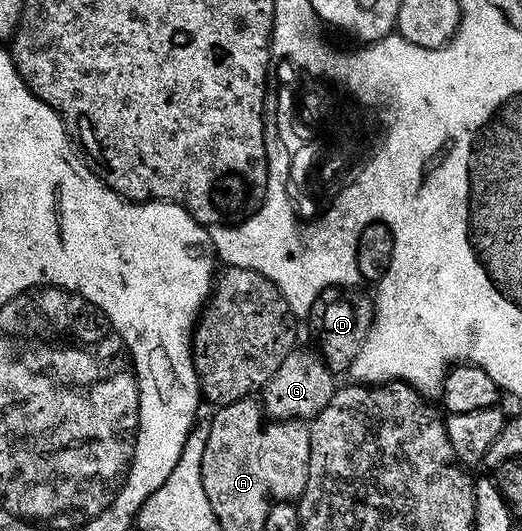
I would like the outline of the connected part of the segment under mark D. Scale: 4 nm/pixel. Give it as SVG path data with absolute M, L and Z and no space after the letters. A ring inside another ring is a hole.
M336 286L327 288L313 302L309 323L311 323L311 336L315 339L314 347L317 349L329 370L336 374L350 373L353 358L361 350L361 342L371 329L375 317L375 306L370 295L363 292L354 292L351 286Z

